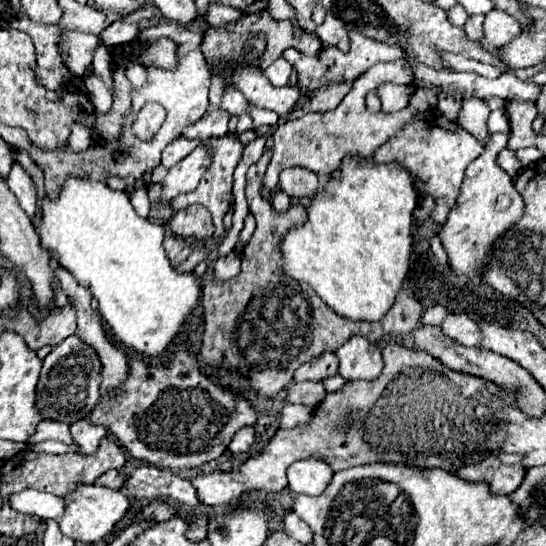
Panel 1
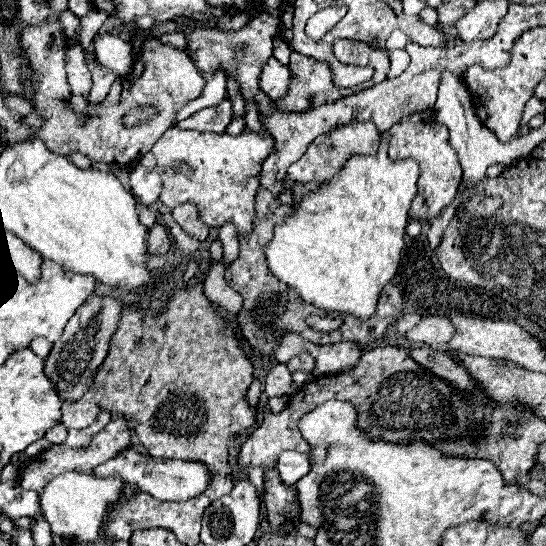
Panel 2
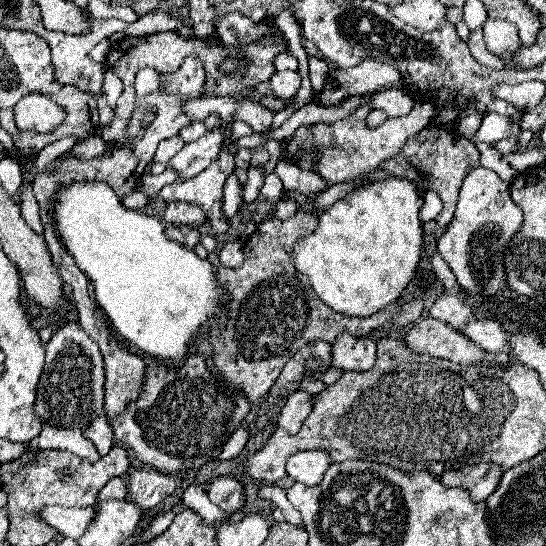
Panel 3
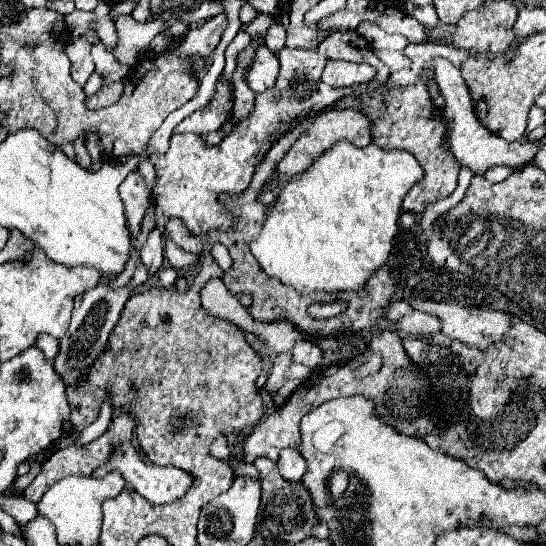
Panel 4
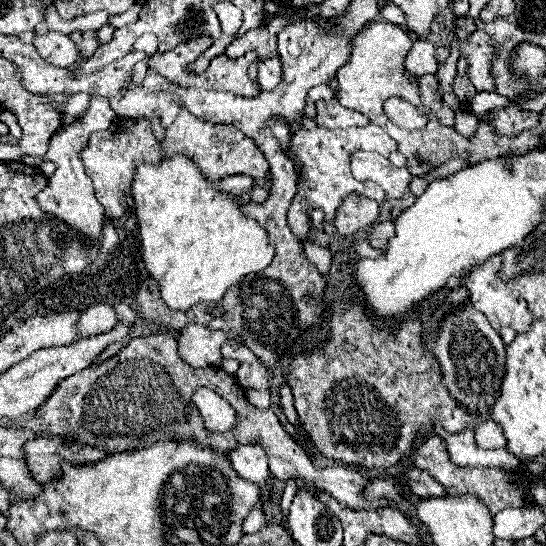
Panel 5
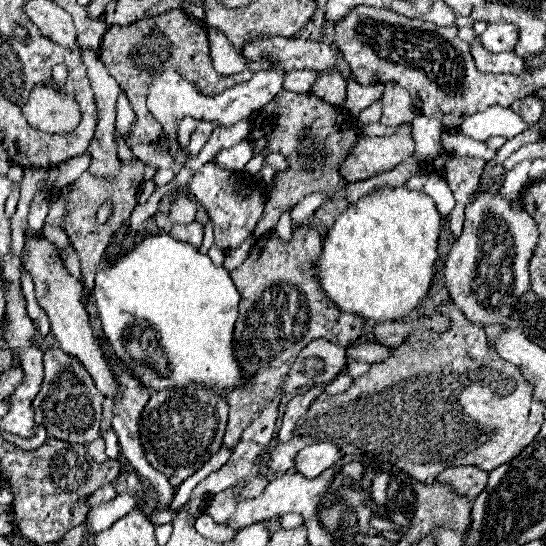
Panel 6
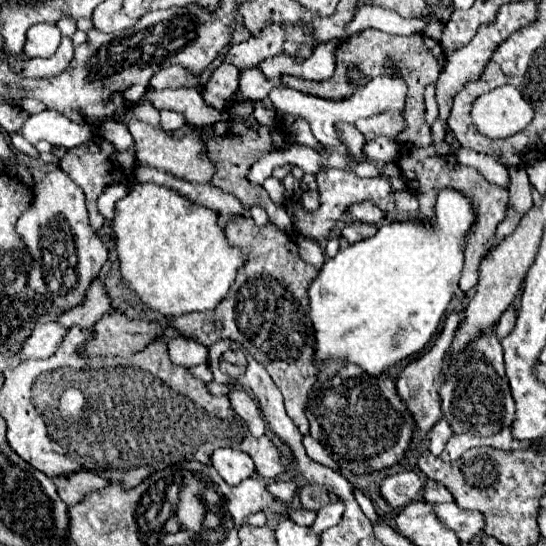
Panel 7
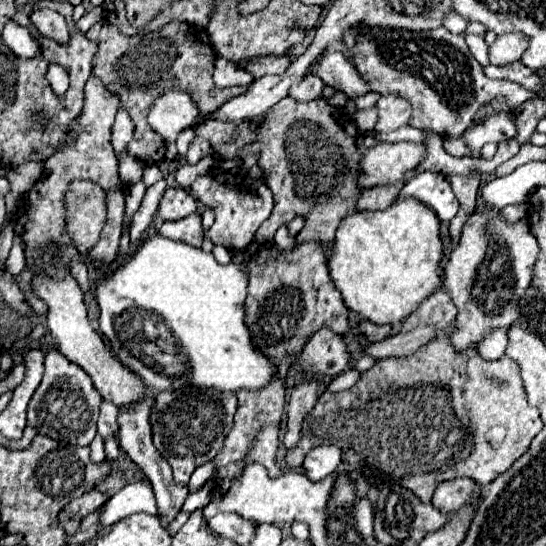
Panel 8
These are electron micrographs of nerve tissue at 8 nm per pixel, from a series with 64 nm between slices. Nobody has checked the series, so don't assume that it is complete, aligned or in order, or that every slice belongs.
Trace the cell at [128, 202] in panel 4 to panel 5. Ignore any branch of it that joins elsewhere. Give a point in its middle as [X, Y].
[368, 166]

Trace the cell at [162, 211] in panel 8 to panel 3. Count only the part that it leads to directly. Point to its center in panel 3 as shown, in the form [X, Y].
[177, 214]

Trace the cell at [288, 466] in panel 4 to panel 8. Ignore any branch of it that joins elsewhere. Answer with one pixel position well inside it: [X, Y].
[321, 461]

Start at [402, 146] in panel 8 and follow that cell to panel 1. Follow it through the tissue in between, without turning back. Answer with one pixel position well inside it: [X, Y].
[323, 141]

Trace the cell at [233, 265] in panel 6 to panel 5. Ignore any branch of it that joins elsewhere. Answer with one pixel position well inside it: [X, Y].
[315, 254]

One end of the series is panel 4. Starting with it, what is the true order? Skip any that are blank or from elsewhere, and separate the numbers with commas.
4, 2, 5, 1, 3, 7, 6, 8

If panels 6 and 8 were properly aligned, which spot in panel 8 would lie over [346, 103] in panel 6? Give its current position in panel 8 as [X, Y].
[346, 108]

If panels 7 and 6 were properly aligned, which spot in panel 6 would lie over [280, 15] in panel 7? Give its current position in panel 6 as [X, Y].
[267, 6]

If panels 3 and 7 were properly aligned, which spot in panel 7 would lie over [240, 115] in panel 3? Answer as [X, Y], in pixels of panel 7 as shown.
[305, 115]

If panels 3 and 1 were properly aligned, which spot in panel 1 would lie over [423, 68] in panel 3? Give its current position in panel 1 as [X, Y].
[423, 57]

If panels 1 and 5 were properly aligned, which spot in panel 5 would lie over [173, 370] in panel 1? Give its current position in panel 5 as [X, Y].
[358, 351]

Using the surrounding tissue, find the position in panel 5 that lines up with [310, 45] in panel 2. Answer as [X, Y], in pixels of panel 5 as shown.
[240, 33]

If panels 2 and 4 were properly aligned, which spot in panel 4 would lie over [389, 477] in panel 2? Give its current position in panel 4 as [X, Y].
[392, 479]

